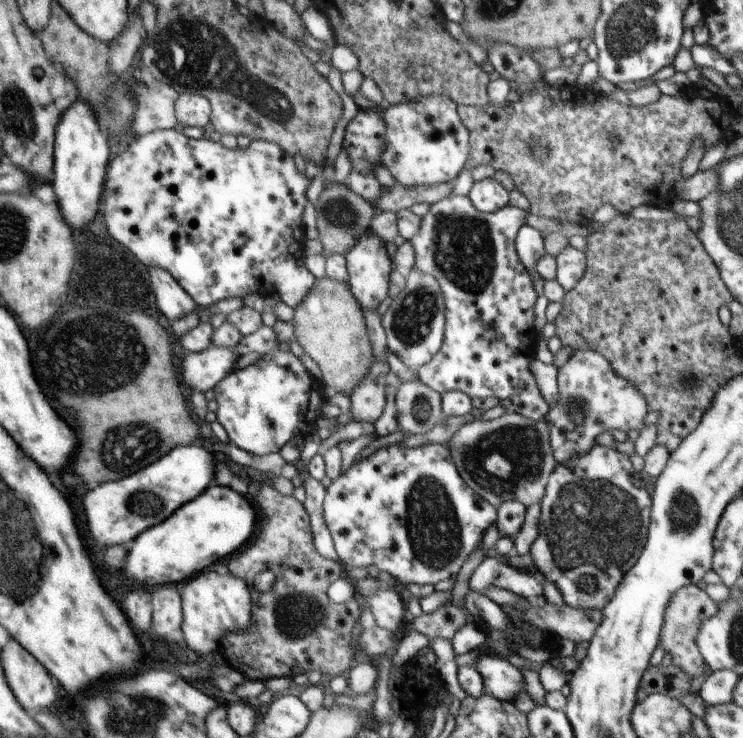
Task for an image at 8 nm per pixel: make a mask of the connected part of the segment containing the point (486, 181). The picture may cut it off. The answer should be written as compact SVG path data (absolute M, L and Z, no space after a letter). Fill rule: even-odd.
M484 178L474 181L467 198L473 206L481 212L492 213L509 205L509 192L506 191L494 178Z

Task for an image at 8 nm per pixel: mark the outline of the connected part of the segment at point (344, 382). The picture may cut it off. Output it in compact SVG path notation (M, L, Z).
M328 276L317 279L307 296L293 310L295 340L320 367L321 381L329 391L349 396L376 362L363 310L349 286Z

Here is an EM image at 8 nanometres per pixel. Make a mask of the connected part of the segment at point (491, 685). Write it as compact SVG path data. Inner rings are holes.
M480 655L473 662L475 670L481 675L486 693L500 701L510 701L524 691L524 680L521 671L512 666L506 658L498 655Z

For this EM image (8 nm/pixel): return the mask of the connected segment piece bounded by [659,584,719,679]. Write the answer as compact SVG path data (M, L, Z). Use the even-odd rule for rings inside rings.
M686 585L677 591L669 601L666 608L664 625L661 631L660 643L665 652L670 653L673 664L686 672L692 679L702 676L704 673L703 657L696 645L696 636L704 619L712 617L718 611L719 604L709 598L704 590L696 585Z

